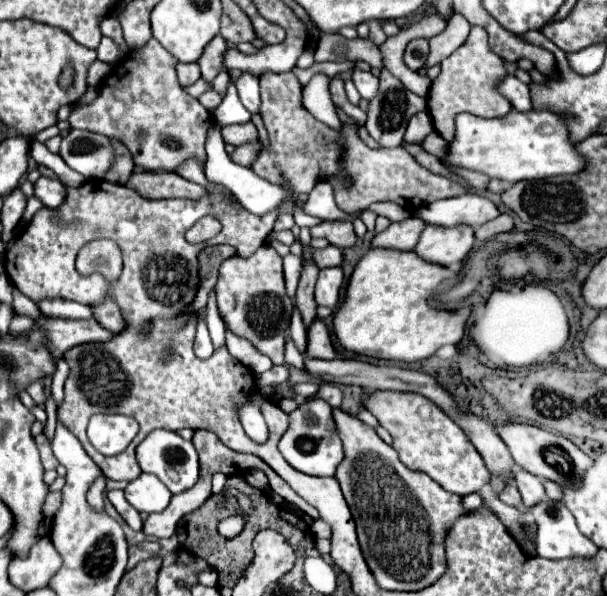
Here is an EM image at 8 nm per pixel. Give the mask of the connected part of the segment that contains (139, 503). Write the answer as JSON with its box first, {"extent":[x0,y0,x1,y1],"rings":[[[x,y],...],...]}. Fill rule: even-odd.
{"extent":[124,474,172,514],"rings":[[[140,474],[126,486],[124,492],[126,500],[144,514],[162,512],[172,498],[170,490],[154,474]]]}

